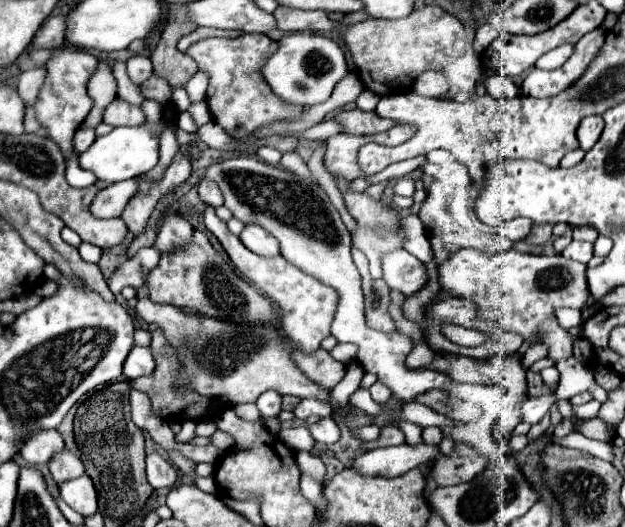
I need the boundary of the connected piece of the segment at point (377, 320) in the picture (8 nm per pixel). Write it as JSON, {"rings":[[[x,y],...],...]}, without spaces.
{"rings":[[[353,248],[353,260],[361,272],[365,294],[365,318],[367,324],[381,332],[395,330],[395,322],[389,316],[389,286],[383,280],[373,280],[369,274],[369,262],[361,250]]]}

